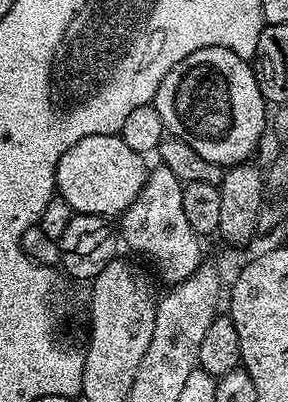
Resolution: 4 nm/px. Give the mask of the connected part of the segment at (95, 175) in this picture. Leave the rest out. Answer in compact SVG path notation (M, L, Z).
M114 133L89 135L73 143L73 147L69 147L65 155L61 155L55 172L55 187L58 196L63 197L65 203L69 203L69 207L75 213L88 213L108 219L118 218L137 199L141 187L147 182L149 165L143 161L146 161L144 154L133 151Z

